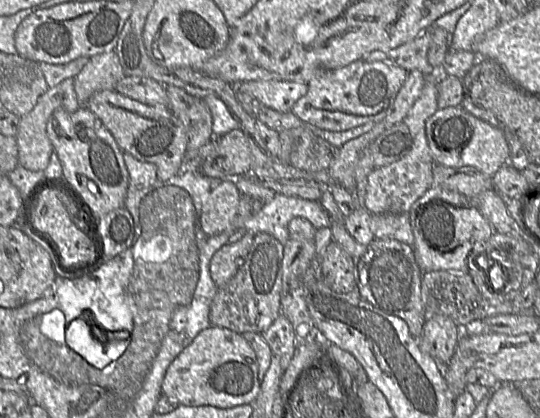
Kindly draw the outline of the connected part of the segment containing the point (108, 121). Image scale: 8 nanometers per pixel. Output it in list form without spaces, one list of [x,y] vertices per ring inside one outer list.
[[[114,90],[95,93],[85,107],[100,120],[123,152],[139,161],[154,164],[159,179],[167,181],[183,170],[187,147],[186,134],[168,107],[150,106]]]

